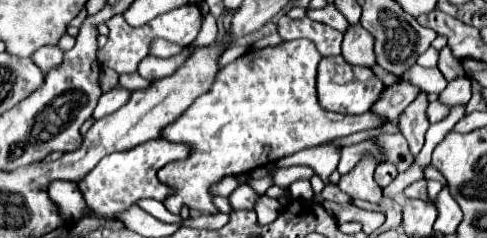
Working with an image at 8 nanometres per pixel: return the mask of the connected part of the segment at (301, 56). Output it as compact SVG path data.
M296 39L286 41L280 47L252 49L220 69L210 91L202 93L160 133L166 141L190 147L186 159L172 161L157 173L164 185L174 189L174 193L164 199L164 207L176 215L182 205L202 213L216 213L208 187L222 177L242 175L300 149L316 147L358 131L380 129L388 123L374 111L362 115L340 115L322 109L316 93L316 69L320 59L322 55L312 41Z

